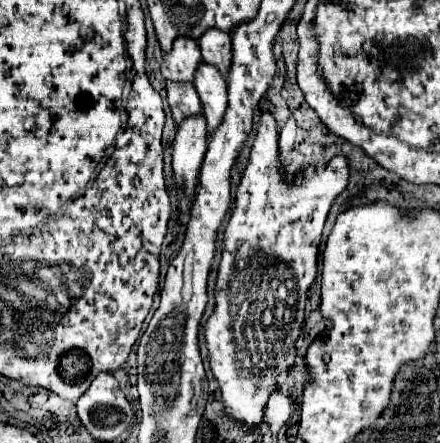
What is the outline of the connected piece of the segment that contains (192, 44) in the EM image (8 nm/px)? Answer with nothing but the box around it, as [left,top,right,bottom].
[161,37,203,83]

